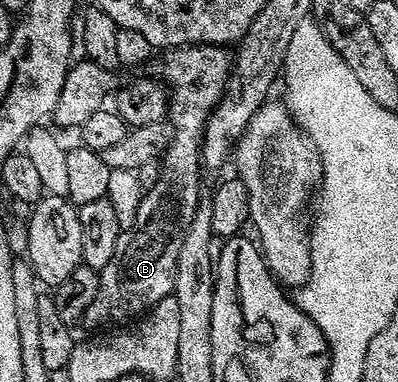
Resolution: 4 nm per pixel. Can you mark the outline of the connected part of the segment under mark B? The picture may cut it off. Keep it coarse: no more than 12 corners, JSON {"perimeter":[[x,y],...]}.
{"perimeter":[[167,49],[169,145],[83,326],[173,294],[198,169],[232,53]]}

